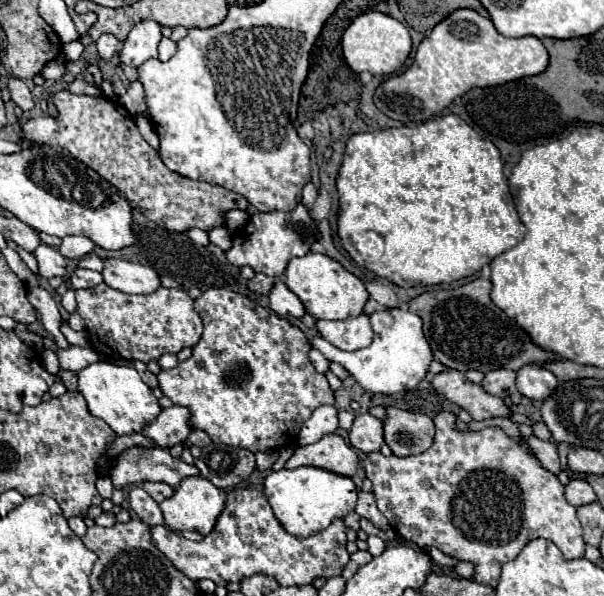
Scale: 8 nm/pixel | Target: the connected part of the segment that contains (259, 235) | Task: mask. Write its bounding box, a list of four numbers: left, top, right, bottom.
[226,204,318,276]

